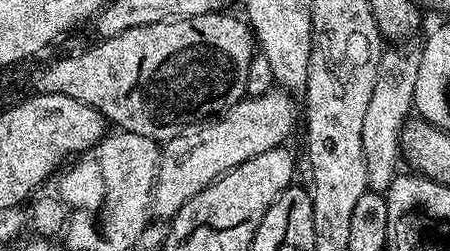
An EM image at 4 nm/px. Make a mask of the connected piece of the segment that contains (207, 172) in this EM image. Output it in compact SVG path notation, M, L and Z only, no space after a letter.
M278 88L264 96L247 96L225 114L165 142L158 156L158 177L154 179L153 213L165 220L173 219L192 196L208 188L217 178L244 164L244 160L252 160L252 156L283 145L294 130L294 102L291 95Z

